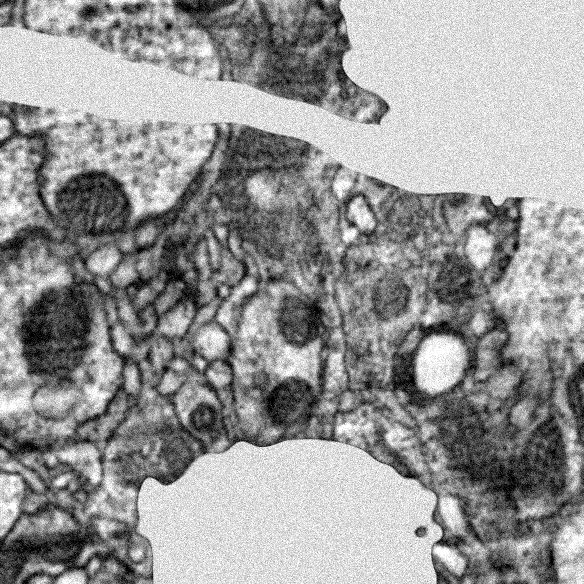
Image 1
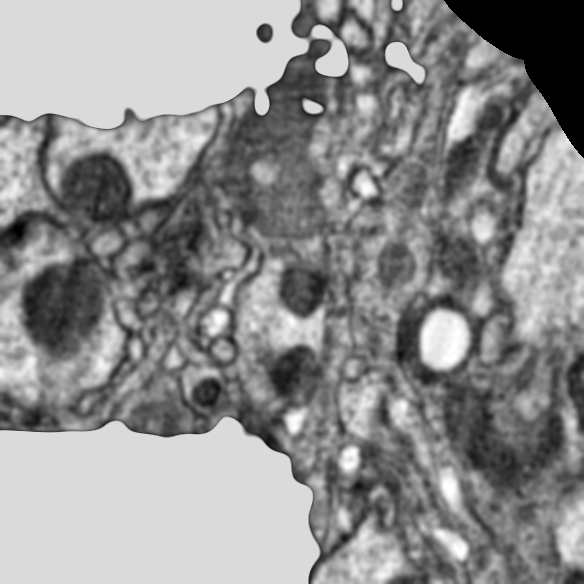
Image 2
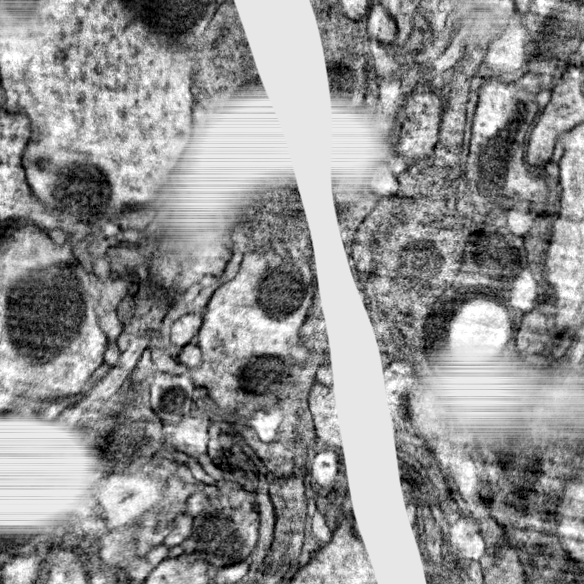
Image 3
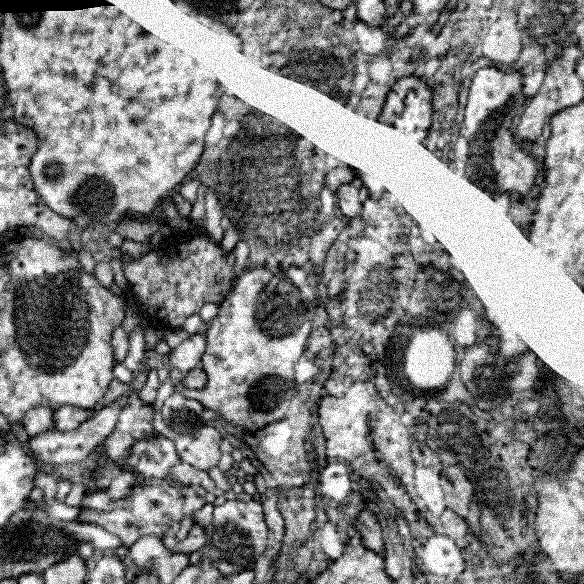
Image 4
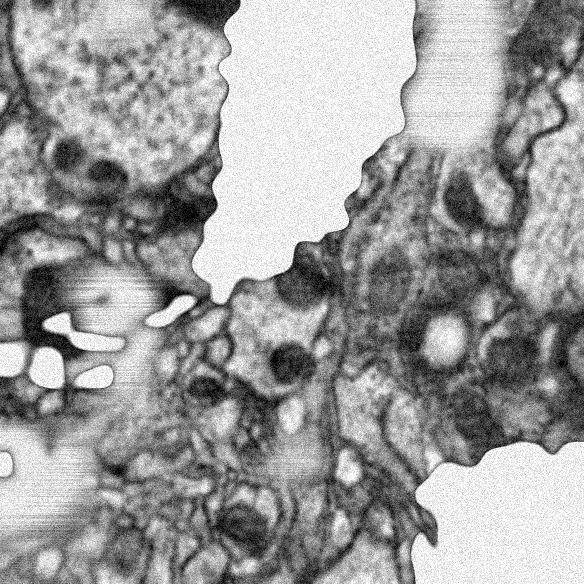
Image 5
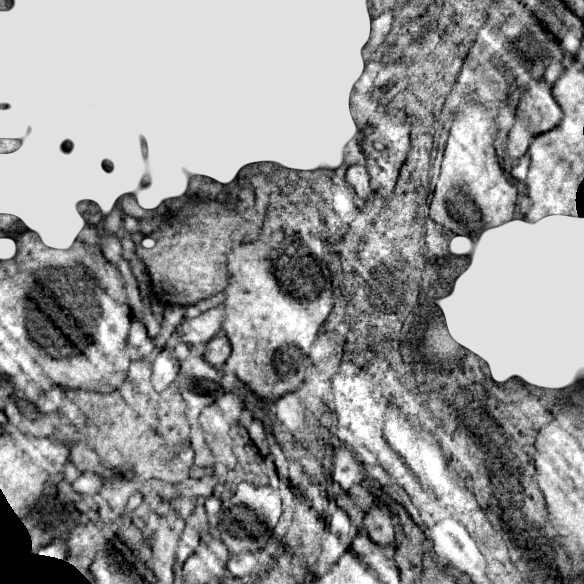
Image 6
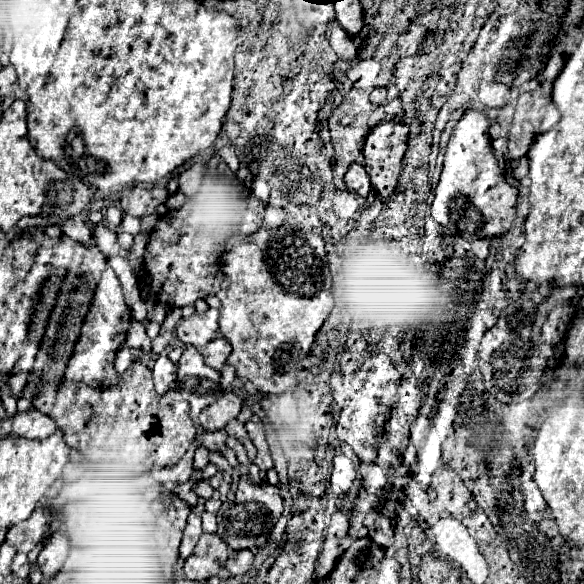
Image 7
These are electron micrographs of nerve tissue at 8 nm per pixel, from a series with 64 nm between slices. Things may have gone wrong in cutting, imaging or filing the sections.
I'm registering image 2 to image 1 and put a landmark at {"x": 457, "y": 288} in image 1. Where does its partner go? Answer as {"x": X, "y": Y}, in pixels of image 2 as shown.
{"x": 461, "y": 263}

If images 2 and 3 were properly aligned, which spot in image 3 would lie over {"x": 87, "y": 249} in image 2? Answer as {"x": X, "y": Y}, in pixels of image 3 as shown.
{"x": 70, "y": 253}

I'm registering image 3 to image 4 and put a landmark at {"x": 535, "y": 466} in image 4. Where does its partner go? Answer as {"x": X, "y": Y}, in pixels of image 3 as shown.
{"x": 569, "y": 445}

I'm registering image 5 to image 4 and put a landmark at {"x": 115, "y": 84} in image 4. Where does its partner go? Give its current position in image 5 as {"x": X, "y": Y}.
{"x": 127, "y": 68}

